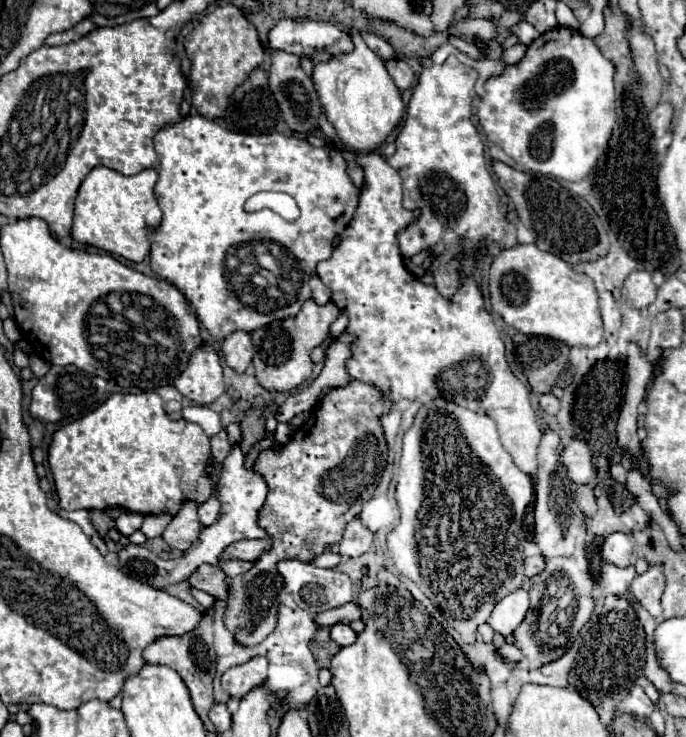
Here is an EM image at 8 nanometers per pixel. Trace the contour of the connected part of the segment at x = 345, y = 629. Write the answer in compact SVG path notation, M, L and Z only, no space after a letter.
M334 624L334 626L330 628L330 634L332 634L332 640L334 640L336 644L340 644L340 646L350 646L350 644L354 644L354 642L356 642L356 636L358 636L348 624Z

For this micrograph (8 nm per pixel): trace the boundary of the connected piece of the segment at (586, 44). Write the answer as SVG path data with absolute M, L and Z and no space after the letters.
M556 26L540 34L528 46L524 58L518 64L506 66L500 76L486 80L486 94L478 104L478 122L488 140L500 146L526 170L578 182L586 178L596 166L612 136L612 126L616 122L612 76L612 62L600 54L590 38L582 36L574 28Z

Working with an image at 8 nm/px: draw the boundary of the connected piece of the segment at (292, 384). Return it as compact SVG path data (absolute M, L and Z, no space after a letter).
M306 300L294 320L290 318L290 320L272 322L270 326L252 332L256 380L268 392L290 392L298 388L302 382L306 382L314 366L310 360L310 350L314 346L320 346L328 338L328 328L338 318L338 314L340 312L336 310L336 306L332 306L332 302L320 306L314 300Z

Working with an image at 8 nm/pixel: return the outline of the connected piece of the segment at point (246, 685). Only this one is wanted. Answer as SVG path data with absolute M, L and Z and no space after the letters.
M252 658L246 664L232 666L222 674L222 688L232 696L232 698L242 698L252 686L264 684L268 674L268 660L266 658Z

